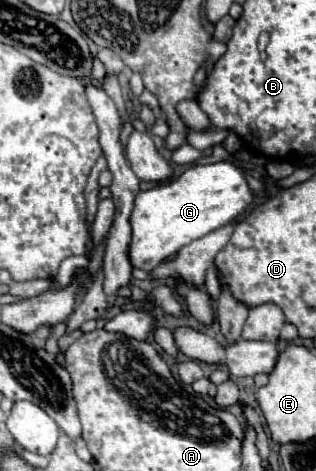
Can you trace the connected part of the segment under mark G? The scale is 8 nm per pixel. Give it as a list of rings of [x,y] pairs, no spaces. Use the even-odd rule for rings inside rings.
[[[231,161],[189,167],[181,177],[169,185],[141,191],[135,197],[131,215],[131,265],[151,271],[169,255],[177,253],[183,245],[235,221],[253,203],[245,169]]]

